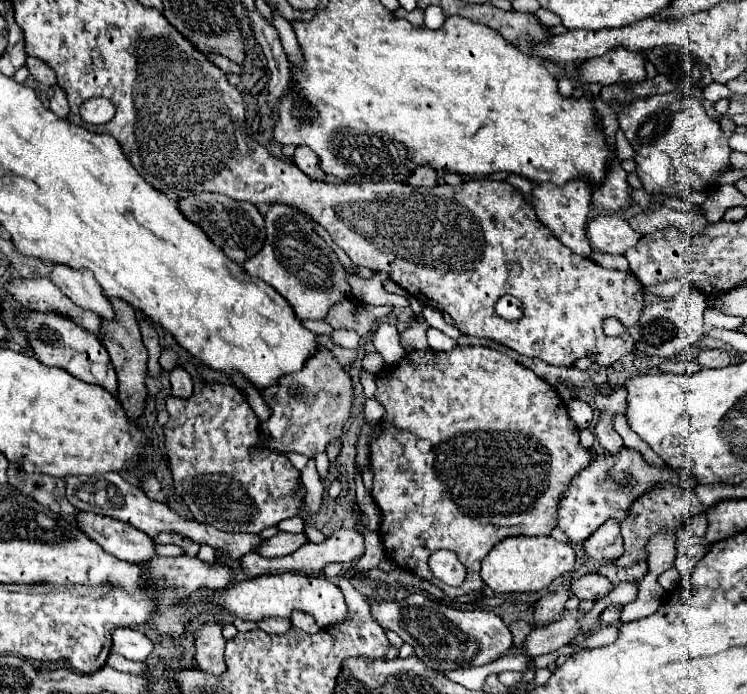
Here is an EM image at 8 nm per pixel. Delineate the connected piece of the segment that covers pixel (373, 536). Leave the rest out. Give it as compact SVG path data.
M365 530L363 536L365 536L365 554L361 556L361 560L353 564L353 568L377 568L379 562L385 558L379 534Z

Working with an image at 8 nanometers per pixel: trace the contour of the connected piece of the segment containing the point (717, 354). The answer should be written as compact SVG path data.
M703 350L699 352L697 362L701 368L721 368L731 364L731 358L725 350Z

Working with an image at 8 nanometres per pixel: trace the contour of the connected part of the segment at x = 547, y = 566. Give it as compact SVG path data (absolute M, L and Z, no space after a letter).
M513 536L497 542L481 560L481 578L495 594L527 594L547 588L559 576L571 572L573 566L575 552L571 544L557 542L551 536Z

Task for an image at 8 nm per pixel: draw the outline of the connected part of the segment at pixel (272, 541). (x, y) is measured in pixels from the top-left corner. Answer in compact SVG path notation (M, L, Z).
M279 532L275 536L271 536L269 540L263 540L255 552L265 556L265 558L281 558L287 556L291 552L295 552L299 546L303 546L307 542L305 534L289 534L289 532Z

